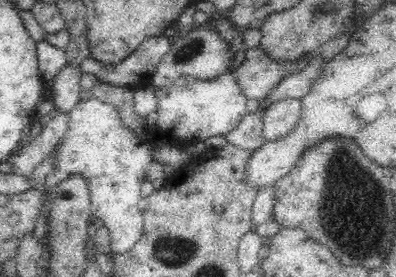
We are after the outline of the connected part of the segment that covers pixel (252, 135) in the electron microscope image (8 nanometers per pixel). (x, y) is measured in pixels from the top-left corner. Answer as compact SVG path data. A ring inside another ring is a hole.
M262 108L254 112L247 112L232 131L223 135L224 139L228 144L253 152L265 143L263 117Z

